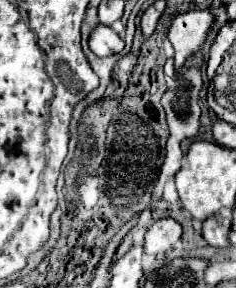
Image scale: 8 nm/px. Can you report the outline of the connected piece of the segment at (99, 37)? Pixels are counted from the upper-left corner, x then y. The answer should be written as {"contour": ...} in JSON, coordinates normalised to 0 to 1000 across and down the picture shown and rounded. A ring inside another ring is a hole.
{"contour":[[[411,90],[386,125],[377,125],[377,167],[411,188],[411,194],[470,194],[470,188],[504,188],[521,174],[530,146],[521,132],[470,97],[470,90]]]}

